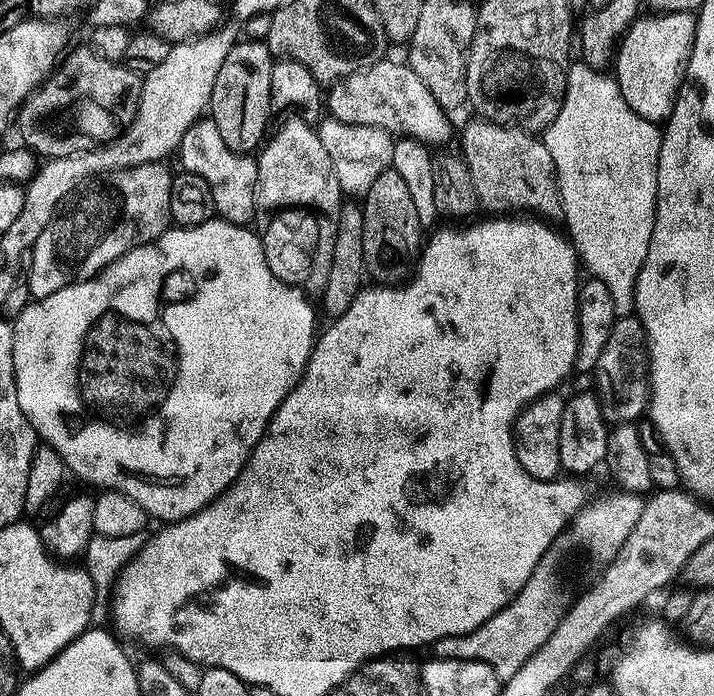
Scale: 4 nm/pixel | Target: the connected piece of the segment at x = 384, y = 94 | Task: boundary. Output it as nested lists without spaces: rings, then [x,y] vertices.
[[[391,58],[367,64],[365,68],[345,76],[342,83],[331,85],[326,92],[326,108],[332,111],[329,113],[333,120],[374,126],[386,130],[393,137],[417,140],[419,144],[444,144],[452,136],[449,113],[434,102],[434,94],[426,90],[422,78],[418,78],[407,63],[395,64]]]

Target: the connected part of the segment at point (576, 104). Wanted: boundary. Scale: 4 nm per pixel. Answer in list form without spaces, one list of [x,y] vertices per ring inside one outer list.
[[[575,64],[567,69],[568,81],[558,118],[554,118],[554,122],[544,129],[542,139],[556,167],[562,221],[568,227],[566,235],[576,249],[579,263],[583,267],[585,264],[595,279],[606,282],[606,290],[610,290],[617,318],[631,316],[636,307],[636,279],[642,262],[646,262],[646,250],[650,250],[650,238],[654,234],[658,186],[656,171],[662,132],[653,121],[630,110],[622,98],[619,83],[613,77],[611,80],[604,76],[608,74],[591,68],[589,64]]]

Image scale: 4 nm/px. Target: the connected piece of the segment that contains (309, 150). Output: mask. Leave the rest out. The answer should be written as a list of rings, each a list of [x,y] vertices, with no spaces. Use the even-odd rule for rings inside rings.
[[[299,118],[285,120],[288,121],[276,133],[274,133],[275,131],[271,133],[272,141],[270,141],[270,136],[256,156],[258,166],[256,175],[257,209],[281,210],[298,207],[303,203],[315,204],[317,208],[328,212],[332,212],[333,209],[341,209],[340,183],[334,174],[330,154],[326,154],[326,146],[322,146],[319,131]]]

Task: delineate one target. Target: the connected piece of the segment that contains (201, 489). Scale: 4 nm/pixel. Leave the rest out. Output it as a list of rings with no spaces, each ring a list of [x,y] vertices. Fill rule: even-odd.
[[[219,218],[193,228],[169,227],[157,240],[130,249],[90,279],[79,280],[41,300],[33,299],[22,314],[14,318],[12,337],[18,406],[22,406],[22,414],[26,414],[37,437],[57,452],[71,475],[73,472],[86,483],[97,484],[97,489],[126,494],[138,502],[153,521],[185,520],[221,496],[234,483],[254,446],[268,429],[268,421],[299,382],[312,353],[318,327],[316,312],[307,300],[309,297],[297,285],[279,281],[270,272],[263,256],[261,237],[252,230]]]

